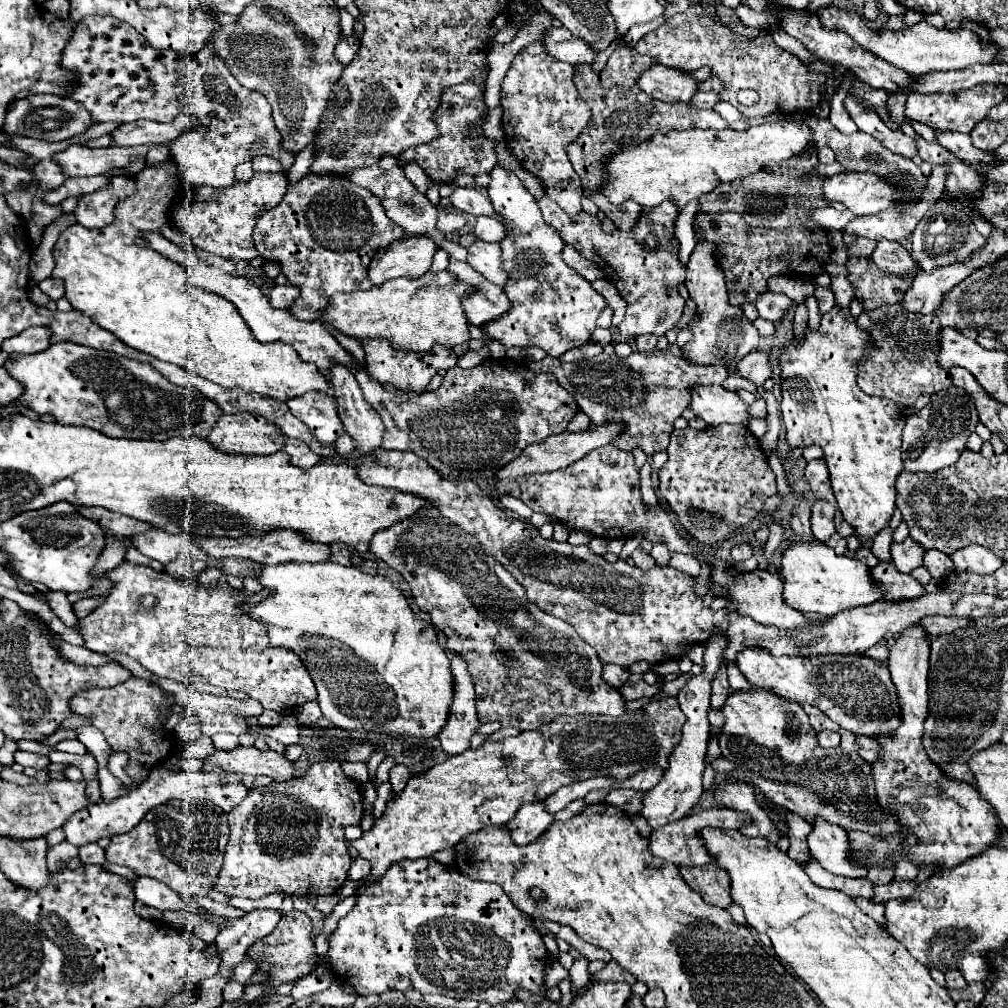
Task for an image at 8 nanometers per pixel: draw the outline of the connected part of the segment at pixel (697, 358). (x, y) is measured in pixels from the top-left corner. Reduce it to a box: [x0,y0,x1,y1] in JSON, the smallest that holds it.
[684,242,760,366]

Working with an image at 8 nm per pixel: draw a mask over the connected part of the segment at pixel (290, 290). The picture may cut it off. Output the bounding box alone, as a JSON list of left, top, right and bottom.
[270,282,298,308]

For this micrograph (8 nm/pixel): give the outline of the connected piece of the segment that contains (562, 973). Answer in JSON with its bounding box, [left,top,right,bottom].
[546,960,568,988]

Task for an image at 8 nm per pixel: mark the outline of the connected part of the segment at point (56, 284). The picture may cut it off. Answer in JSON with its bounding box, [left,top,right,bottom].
[38,278,64,300]

